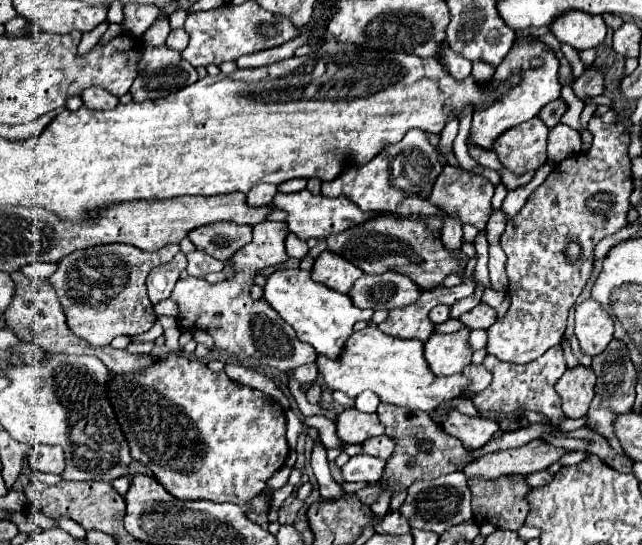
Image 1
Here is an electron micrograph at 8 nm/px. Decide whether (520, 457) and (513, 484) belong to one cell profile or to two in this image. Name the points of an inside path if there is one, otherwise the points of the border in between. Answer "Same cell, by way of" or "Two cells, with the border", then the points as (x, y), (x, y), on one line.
Two cells, with the border (468, 477), (480, 476), (488, 479), (495, 479), (499, 478), (499, 476), (509, 474), (524, 474), (527, 476)

